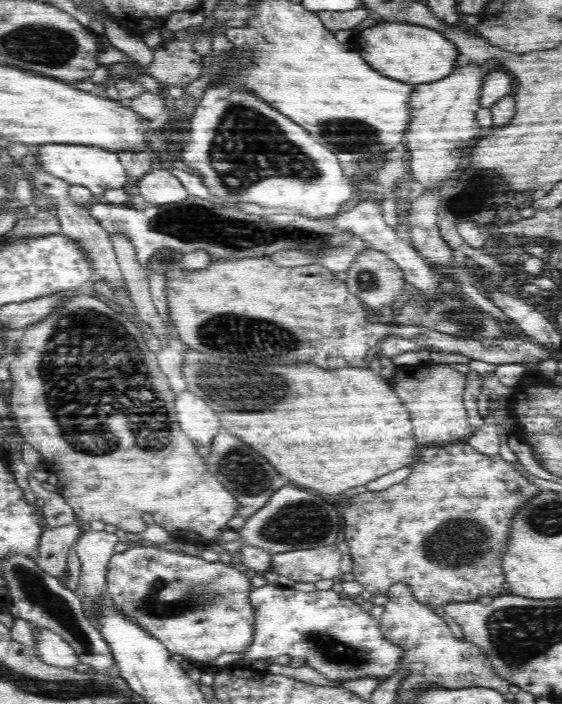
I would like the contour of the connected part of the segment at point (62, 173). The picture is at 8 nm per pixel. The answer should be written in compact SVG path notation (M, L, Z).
M44 144L38 148L37 160L48 174L57 176L71 185L80 184L88 187L95 198L102 196L106 190L124 189L130 184L124 165L118 160L117 152L82 144Z

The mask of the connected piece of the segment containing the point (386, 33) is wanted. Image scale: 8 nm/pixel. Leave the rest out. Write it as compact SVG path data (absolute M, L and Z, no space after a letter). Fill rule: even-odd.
M381 21L372 28L360 31L355 44L360 56L380 74L410 85L432 83L447 78L458 66L459 51L450 40L434 30L406 23Z

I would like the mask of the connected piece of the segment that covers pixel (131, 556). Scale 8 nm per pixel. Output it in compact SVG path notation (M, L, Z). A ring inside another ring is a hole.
M135 542L134 546L129 550L126 550L126 552L122 552L121 554L115 553L109 562L106 575L108 597L111 599L111 602L113 602L113 606L115 606L121 614L134 621L134 623L136 623L140 629L144 630L144 632L157 638L157 640L159 640L172 655L180 654L184 659L194 661L198 665L214 660L220 654L225 652L237 652L242 654L242 652L247 649L247 646L250 646L252 640L254 640L254 630L256 630L254 629L254 624L256 624L256 622L253 606L251 605L249 597L250 591L252 590L252 587L250 587L250 579L248 573L238 572L238 570L228 566L227 564L223 564L220 561L206 562L206 560L203 560L200 556L176 554L175 552L161 550L161 548L158 548L156 544L142 542Z

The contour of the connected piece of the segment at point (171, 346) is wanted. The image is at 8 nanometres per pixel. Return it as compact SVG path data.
M170 336L168 344L162 347L158 352L157 360L162 368L162 372L168 378L170 390L174 394L180 394L187 390L186 381L182 376L180 366L183 363L183 354L188 350L188 347L179 339L178 336Z

